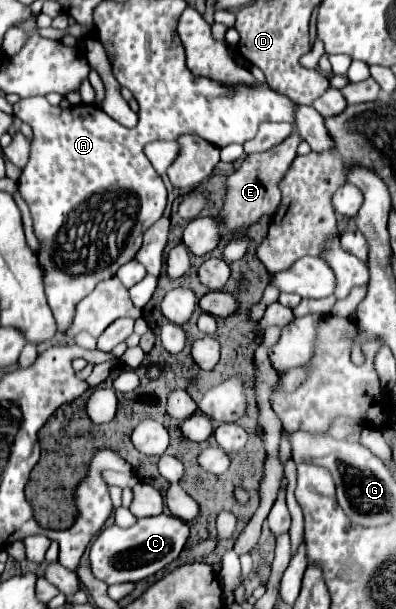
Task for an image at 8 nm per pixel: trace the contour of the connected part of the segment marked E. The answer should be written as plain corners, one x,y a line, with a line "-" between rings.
294,130
282,144
272,146
266,152
260,154
248,154
246,160
242,162
242,166
228,176
226,184
228,184
228,196
224,202
224,208
220,212
220,218
224,220
224,226
232,232
244,232
246,228
250,228
260,216
268,214
274,216
276,208
280,204
280,190
278,190
278,182
282,180
284,172
290,168
292,160
296,158
296,148
302,142
302,136
298,134
298,130

